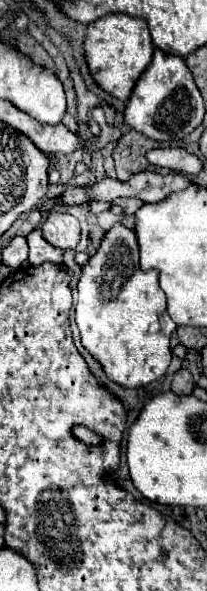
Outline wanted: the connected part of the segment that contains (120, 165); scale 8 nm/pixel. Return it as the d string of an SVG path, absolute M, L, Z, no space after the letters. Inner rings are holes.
M127 130L115 150L113 150L113 158L115 158L115 168L117 168L117 178L119 180L127 180L131 174L137 172L145 172L145 170L159 170L157 166L149 164L145 154L153 148L159 148L159 144L155 140L149 140L147 136L141 136L139 132Z

